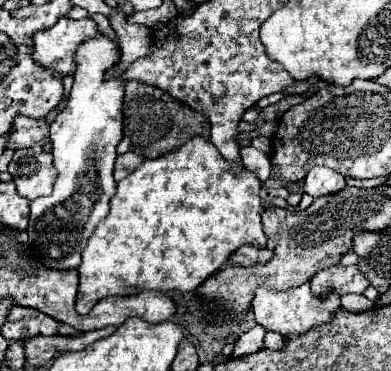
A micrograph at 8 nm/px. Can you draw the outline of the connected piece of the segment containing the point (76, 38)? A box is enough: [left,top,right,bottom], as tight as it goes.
[33,18,99,74]

